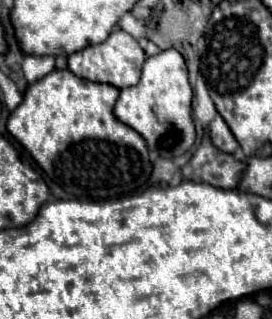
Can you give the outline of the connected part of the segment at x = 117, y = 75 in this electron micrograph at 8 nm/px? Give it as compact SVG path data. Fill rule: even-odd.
M114 28L106 42L96 44L96 46L86 46L84 50L70 54L68 56L68 68L78 78L84 78L90 82L100 82L100 84L112 84L112 86L122 90L122 88L134 86L138 82L144 60L146 60L146 54L140 48L140 44L128 32Z

